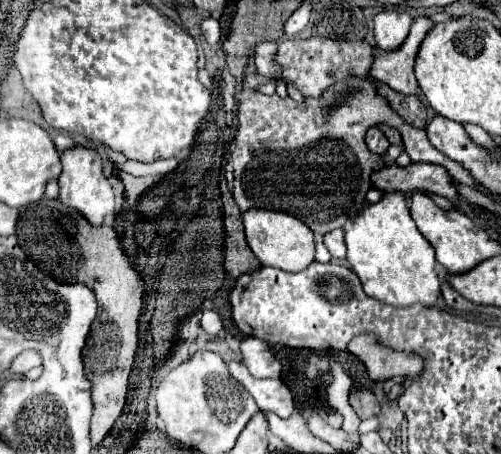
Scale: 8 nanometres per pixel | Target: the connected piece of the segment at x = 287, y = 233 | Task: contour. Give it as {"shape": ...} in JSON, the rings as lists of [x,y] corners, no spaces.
{"shape":[[[250,208],[242,214],[242,218],[244,218],[244,232],[248,246],[252,248],[262,266],[274,266],[286,272],[298,272],[304,270],[314,260],[314,234],[298,218],[286,212],[264,210],[264,208]]]}

